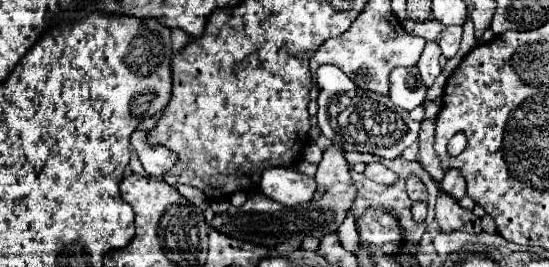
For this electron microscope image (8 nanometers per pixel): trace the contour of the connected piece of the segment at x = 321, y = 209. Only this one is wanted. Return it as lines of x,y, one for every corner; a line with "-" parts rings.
331,146
323,152
323,160
319,162
317,174
319,174
319,180
317,180
319,190
315,192
313,200
309,200
307,204
287,208
283,204
267,198
265,194
251,194
241,208
231,206
227,212
217,214
211,222
211,226
227,236
247,240
253,244
261,244
261,246
269,246
269,248
273,248
281,242
289,242
289,240
301,242
307,236
313,236
319,240
319,238
323,238
323,234
335,232
339,228
339,224
345,220
347,212
353,208
357,186
349,174
349,164
347,164
343,152
339,150
339,146

